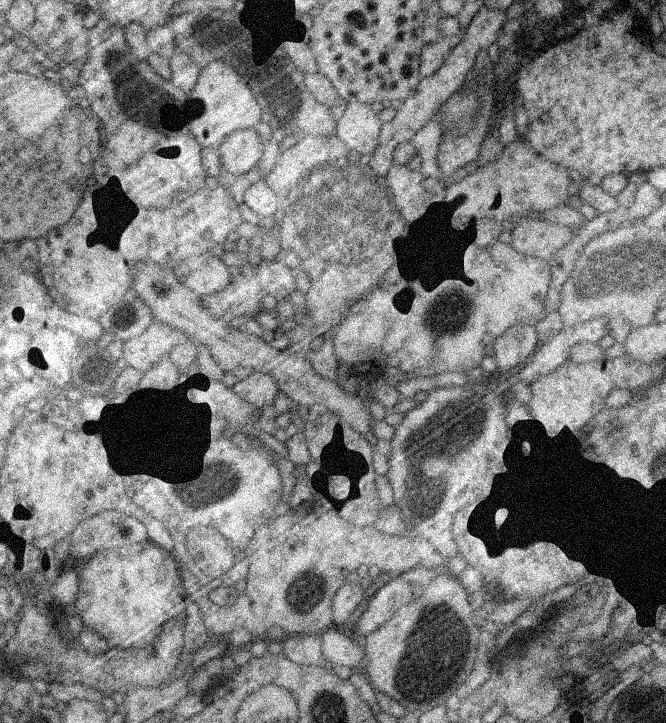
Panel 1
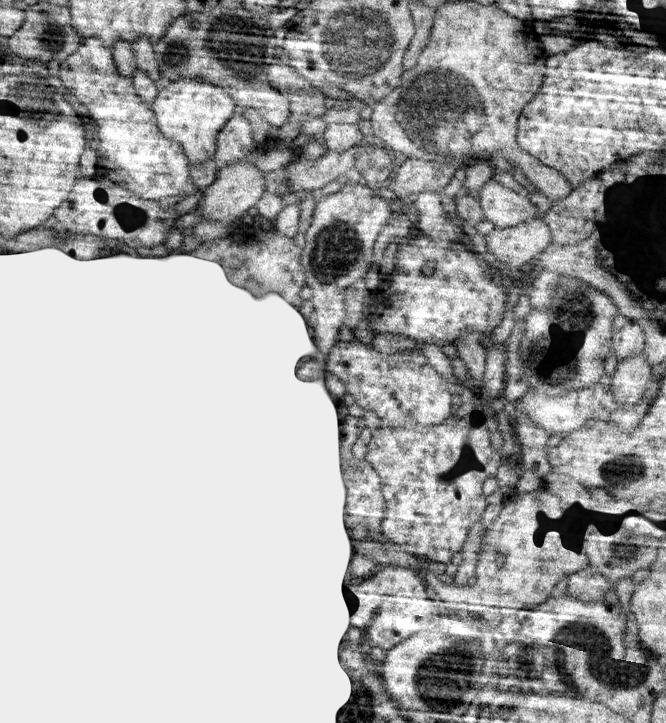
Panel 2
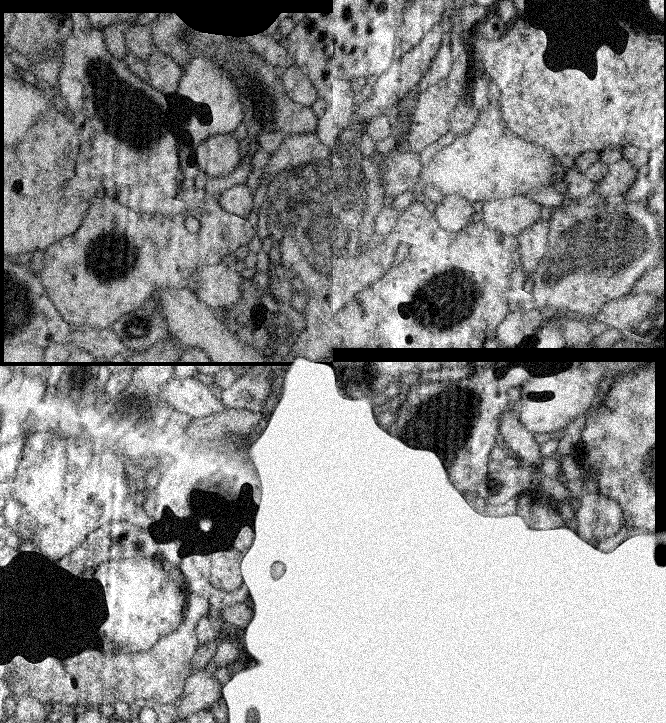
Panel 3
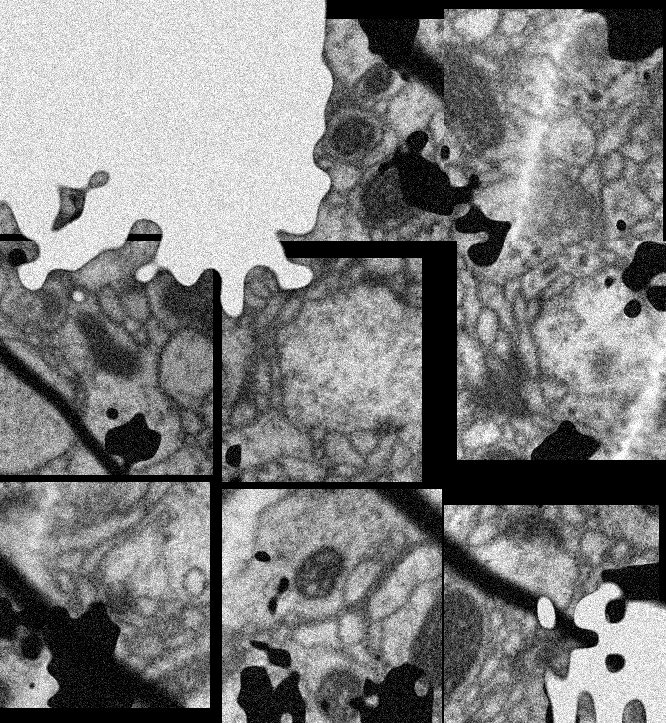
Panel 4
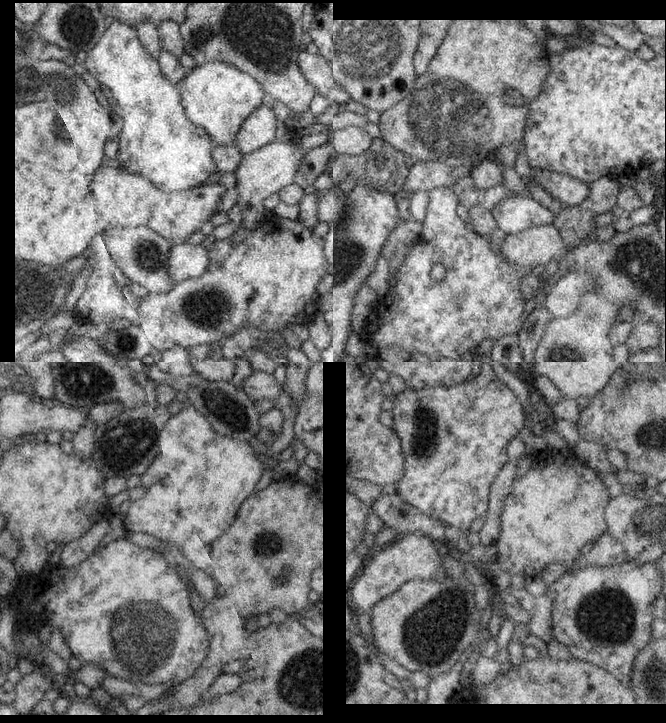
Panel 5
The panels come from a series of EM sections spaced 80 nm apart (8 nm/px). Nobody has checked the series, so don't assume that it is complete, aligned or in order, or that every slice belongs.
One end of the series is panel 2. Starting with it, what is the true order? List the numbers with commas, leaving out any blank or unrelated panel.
2, 5, 4, 1, 3

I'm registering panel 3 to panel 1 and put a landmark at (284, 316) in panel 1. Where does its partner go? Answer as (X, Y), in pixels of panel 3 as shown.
(290, 329)

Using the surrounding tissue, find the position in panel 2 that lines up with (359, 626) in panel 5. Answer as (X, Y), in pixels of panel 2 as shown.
(374, 670)

